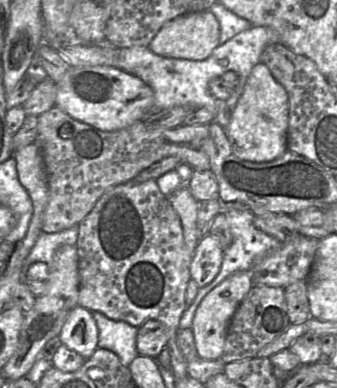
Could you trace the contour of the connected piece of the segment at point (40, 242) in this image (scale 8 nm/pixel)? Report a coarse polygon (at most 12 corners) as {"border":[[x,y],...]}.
{"border":[[79,224],[41,232],[23,262],[23,278],[35,262],[50,264],[62,245],[76,245]]}

